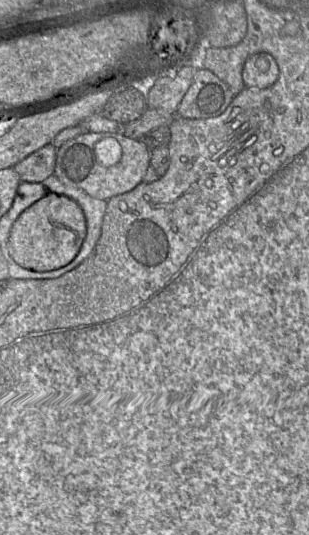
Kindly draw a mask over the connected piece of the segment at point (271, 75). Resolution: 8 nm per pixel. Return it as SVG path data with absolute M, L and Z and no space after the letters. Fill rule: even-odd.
M256 53L246 60L242 71L247 88L267 88L279 77L279 67L269 53Z

